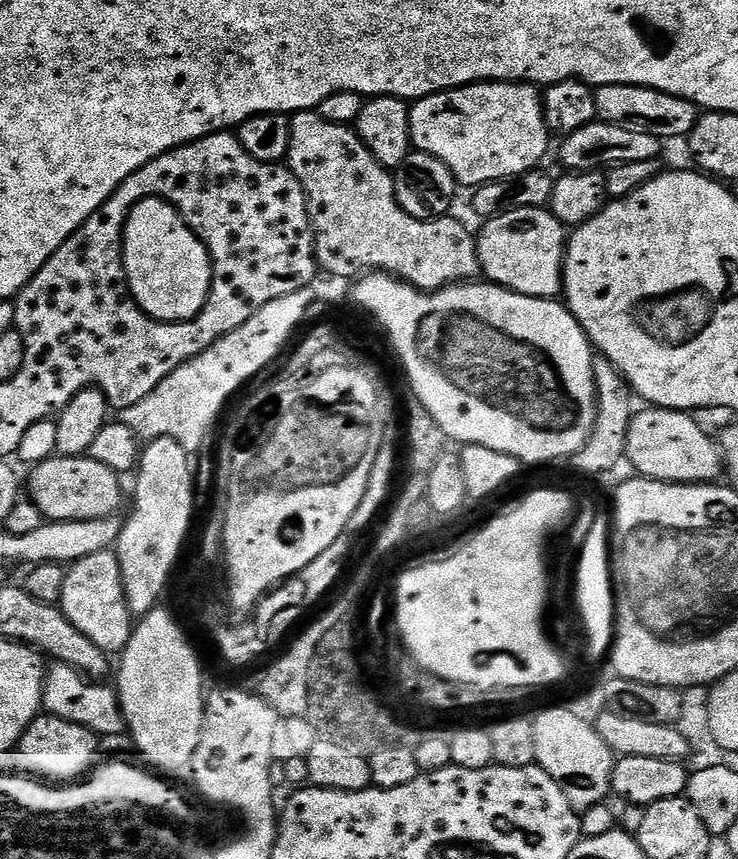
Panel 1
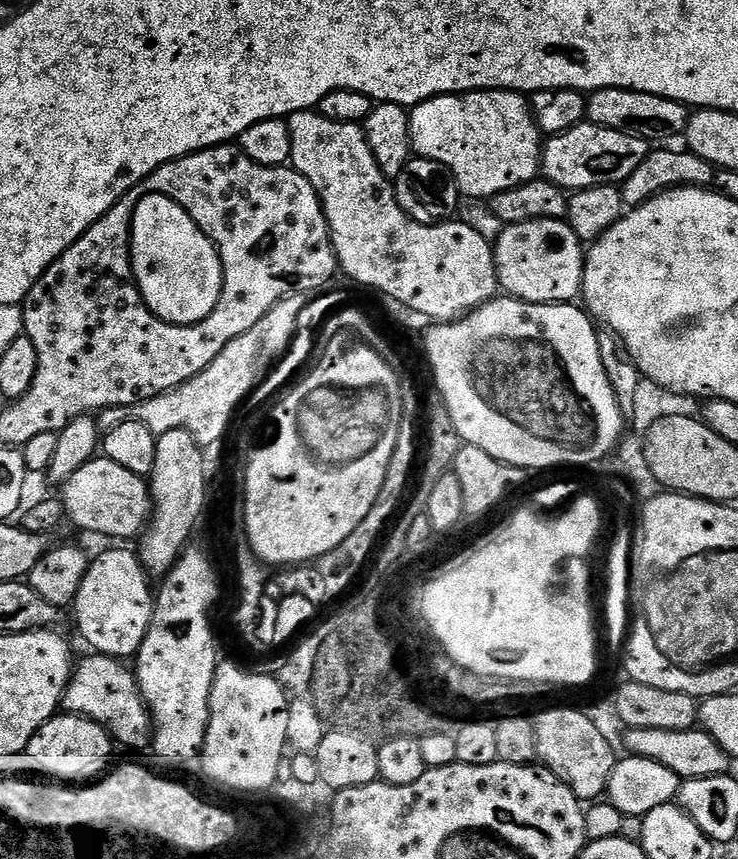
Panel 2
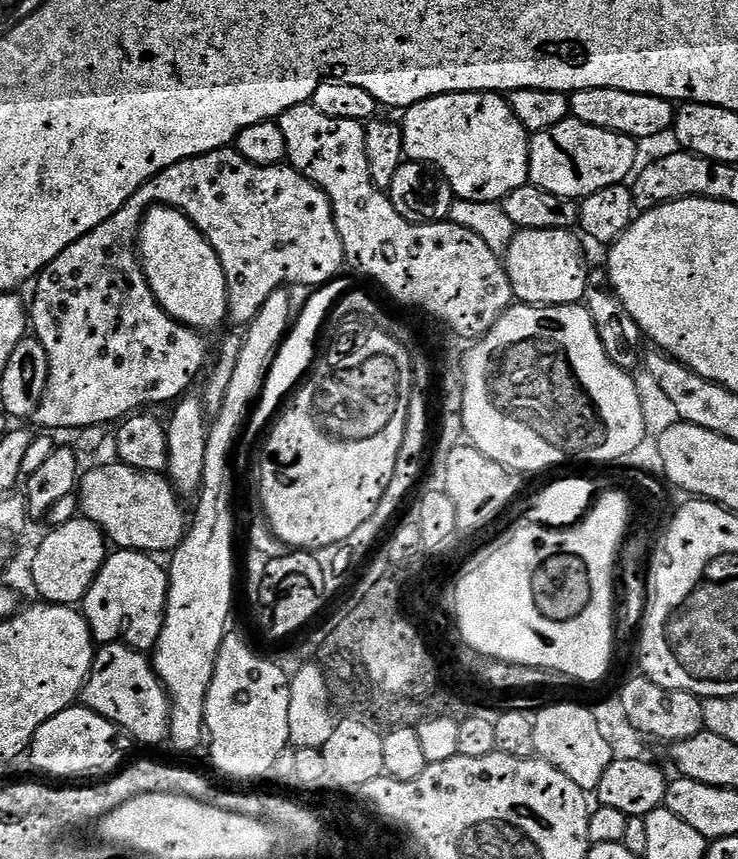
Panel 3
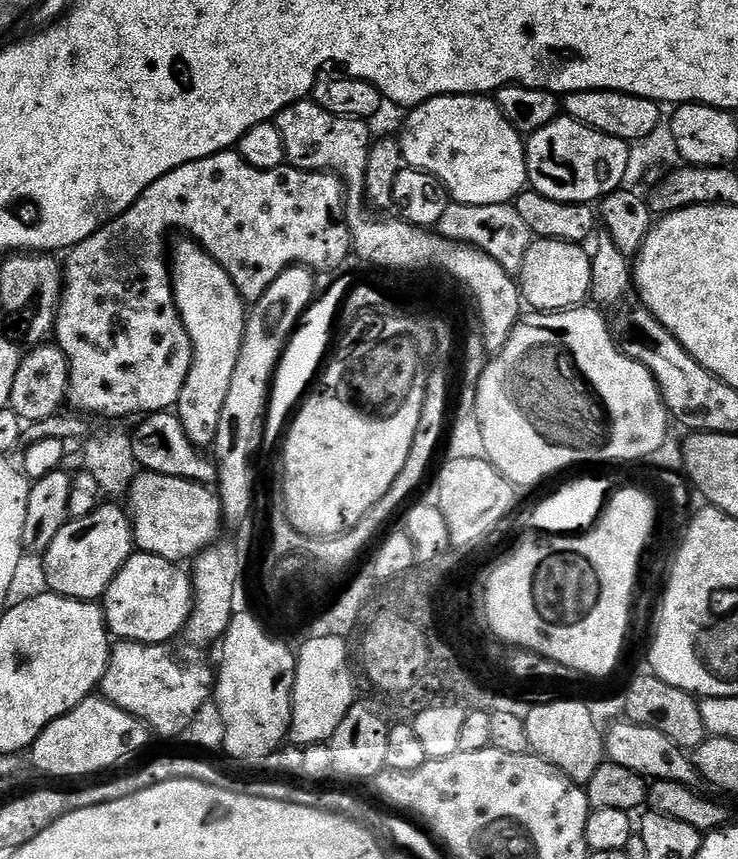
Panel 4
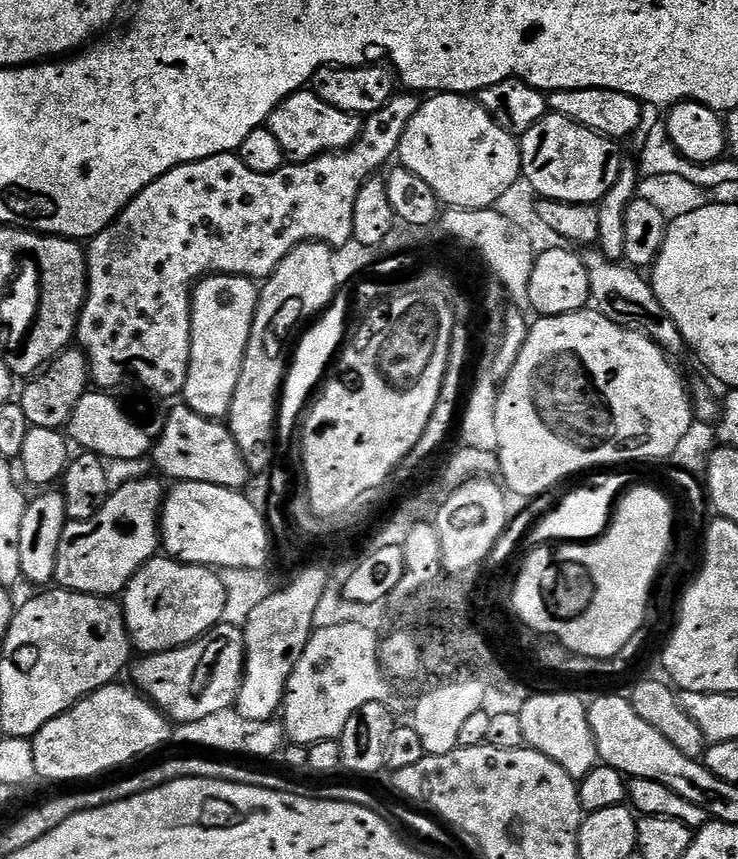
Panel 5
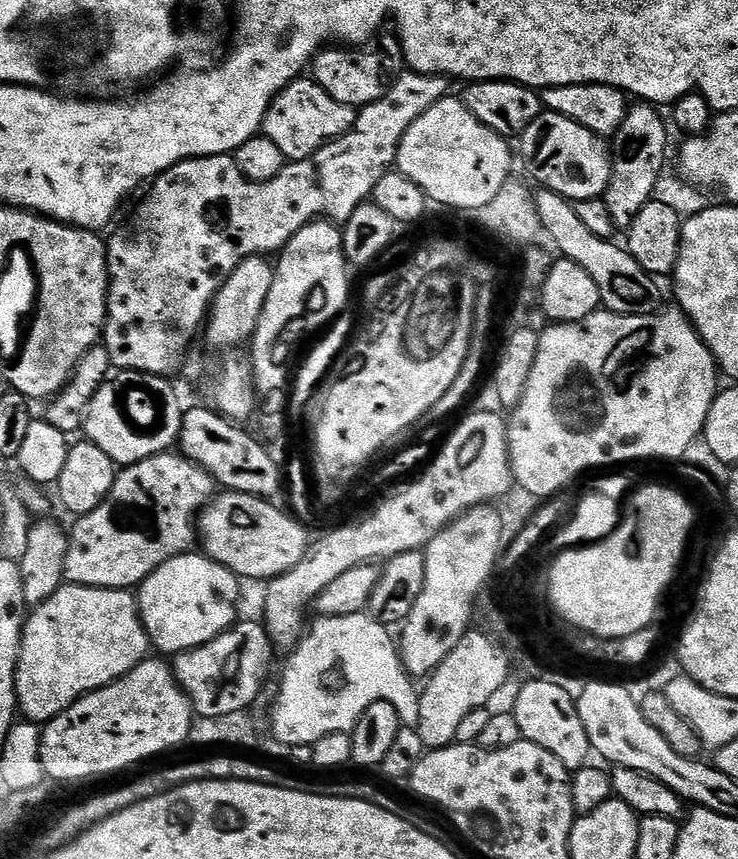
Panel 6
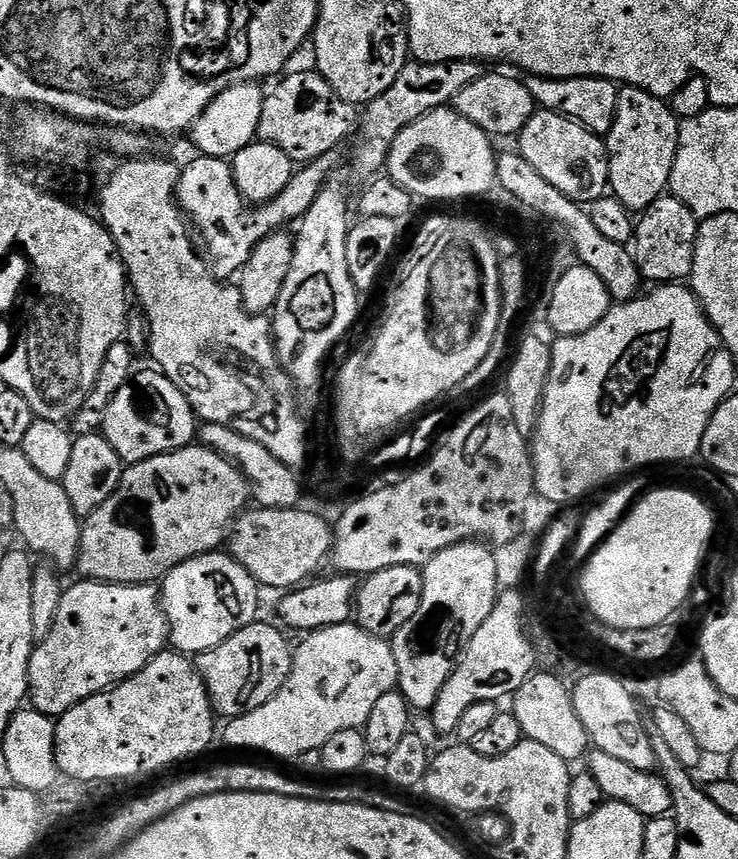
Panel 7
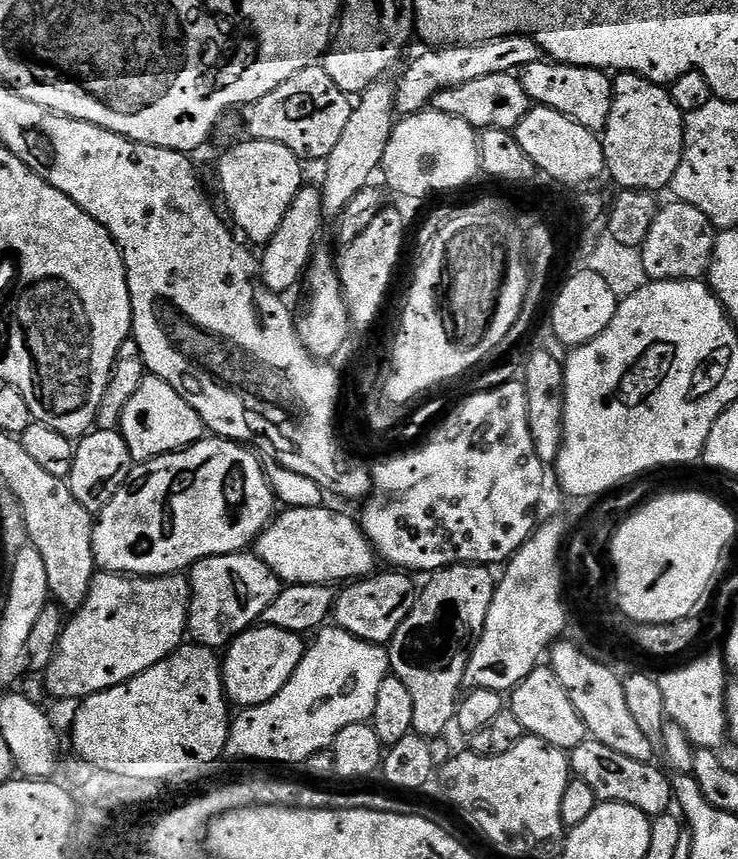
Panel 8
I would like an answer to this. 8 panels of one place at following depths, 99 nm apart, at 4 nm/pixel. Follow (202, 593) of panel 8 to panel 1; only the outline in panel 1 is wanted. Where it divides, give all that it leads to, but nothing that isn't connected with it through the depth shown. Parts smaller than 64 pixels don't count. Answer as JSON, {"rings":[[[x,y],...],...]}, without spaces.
{"rings":[[[115,551],[90,554],[90,558],[82,558],[71,565],[64,573],[58,607],[75,628],[82,630],[82,634],[86,634],[86,638],[90,638],[90,642],[94,642],[94,646],[104,652],[120,654],[130,642],[134,617],[128,609],[122,570]]]}

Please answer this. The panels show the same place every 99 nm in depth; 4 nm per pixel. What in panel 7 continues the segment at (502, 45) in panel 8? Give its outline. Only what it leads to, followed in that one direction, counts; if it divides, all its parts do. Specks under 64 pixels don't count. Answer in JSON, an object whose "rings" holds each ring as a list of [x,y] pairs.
{"rings":[[[409,59],[408,65],[398,74],[394,86],[386,90],[374,102],[370,102],[363,109],[362,119],[358,124],[358,137],[360,141],[356,144],[356,149],[352,152],[352,164],[362,175],[372,178],[376,172],[385,167],[388,162],[388,155],[392,149],[394,138],[406,126],[410,126],[418,118],[422,118],[426,113],[433,112],[435,108],[443,108],[451,105],[452,100],[458,94],[458,90],[466,90],[470,82],[478,82],[486,74],[483,63],[474,60],[455,60],[445,64],[423,64],[421,60]]]}

